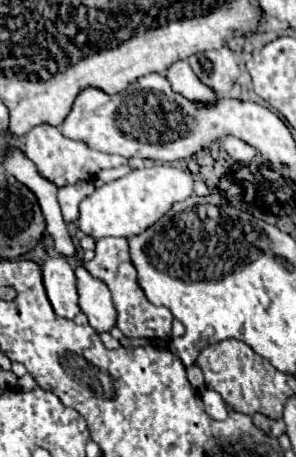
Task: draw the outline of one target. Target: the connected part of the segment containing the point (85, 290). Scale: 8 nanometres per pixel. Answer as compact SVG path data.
M77 264L75 276L81 312L87 316L89 324L95 328L97 334L109 332L117 322L117 310L107 284L89 274L89 270L83 264Z

